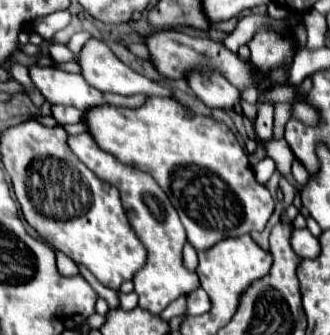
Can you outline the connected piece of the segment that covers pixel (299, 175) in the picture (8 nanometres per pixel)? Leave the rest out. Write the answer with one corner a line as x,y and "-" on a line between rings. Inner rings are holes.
294,159
292,163
291,172
296,182
298,182
300,185
305,185
309,179
309,173
297,159

